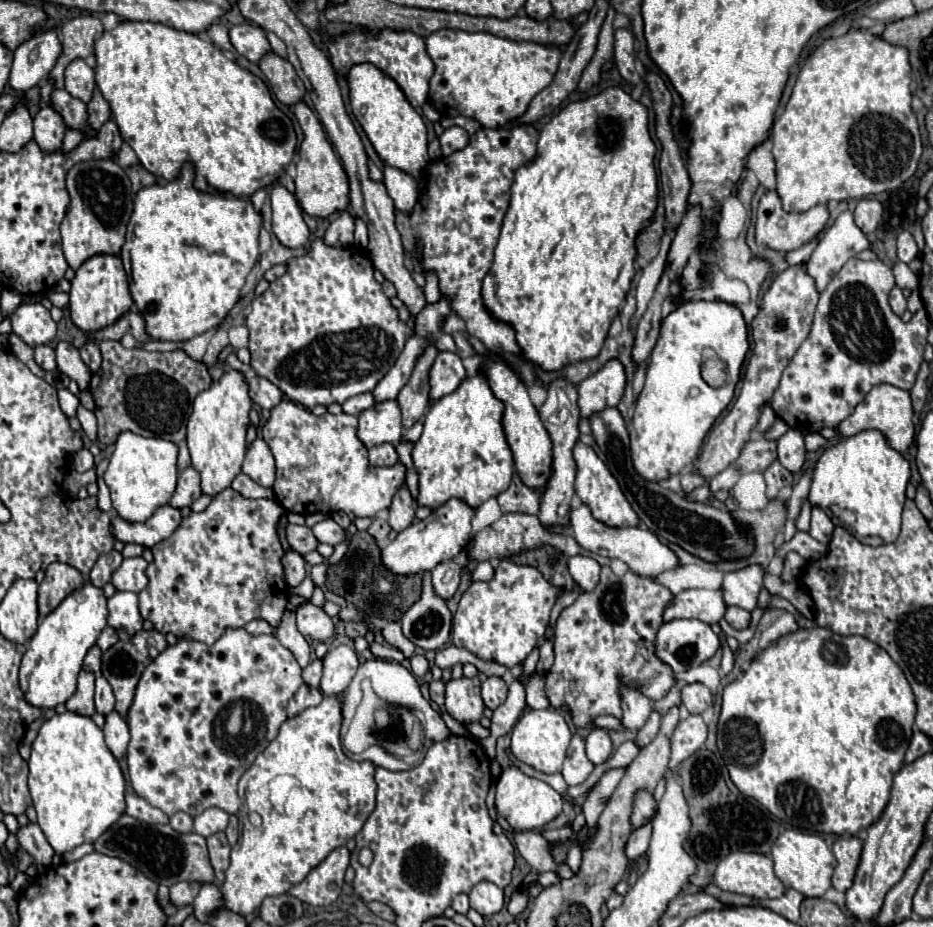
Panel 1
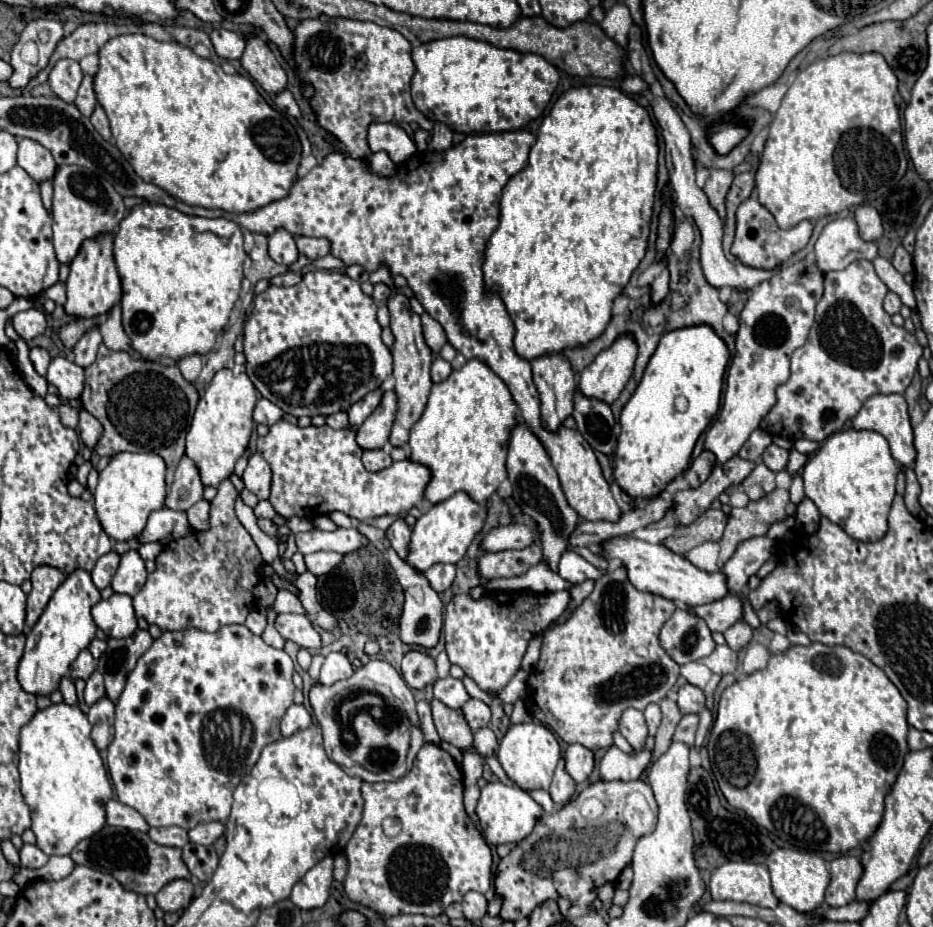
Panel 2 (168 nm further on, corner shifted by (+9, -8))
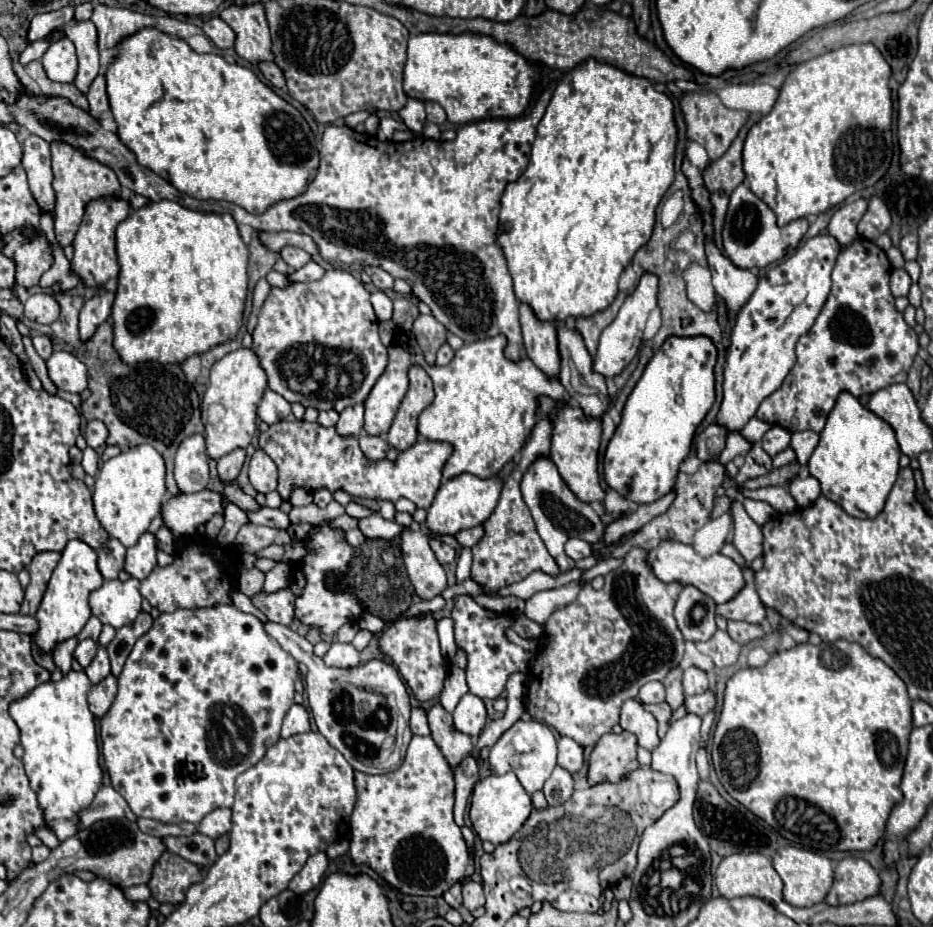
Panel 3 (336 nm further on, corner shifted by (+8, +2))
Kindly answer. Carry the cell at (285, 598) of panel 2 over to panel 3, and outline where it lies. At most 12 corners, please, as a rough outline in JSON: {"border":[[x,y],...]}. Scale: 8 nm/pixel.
{"border":[[278,562],[264,582],[264,592],[288,586],[290,568]]}

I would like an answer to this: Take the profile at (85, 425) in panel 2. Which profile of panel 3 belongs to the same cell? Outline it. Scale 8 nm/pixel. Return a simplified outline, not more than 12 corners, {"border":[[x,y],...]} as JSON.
{"border":[[88,422],[84,438],[90,448],[106,444],[106,424]]}

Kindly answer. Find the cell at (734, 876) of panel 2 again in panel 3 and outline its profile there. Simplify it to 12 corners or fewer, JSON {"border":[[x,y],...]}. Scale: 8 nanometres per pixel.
{"border":[[762,854],[726,856],[724,898],[782,900],[782,878]]}

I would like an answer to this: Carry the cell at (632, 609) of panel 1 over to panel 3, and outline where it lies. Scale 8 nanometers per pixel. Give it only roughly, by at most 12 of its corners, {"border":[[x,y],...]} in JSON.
{"border":[[630,550],[546,622],[526,712],[582,748],[684,656]]}

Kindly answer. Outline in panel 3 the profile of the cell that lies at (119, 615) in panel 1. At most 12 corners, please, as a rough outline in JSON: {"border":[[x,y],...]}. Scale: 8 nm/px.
{"border":[[108,580],[90,594],[92,614],[122,628],[140,612],[140,580]]}

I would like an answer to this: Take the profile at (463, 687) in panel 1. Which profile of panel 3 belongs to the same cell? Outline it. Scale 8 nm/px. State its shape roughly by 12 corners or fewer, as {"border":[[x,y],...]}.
{"border":[[440,704],[428,712],[430,736],[454,770],[470,756],[472,738],[454,730]]}

